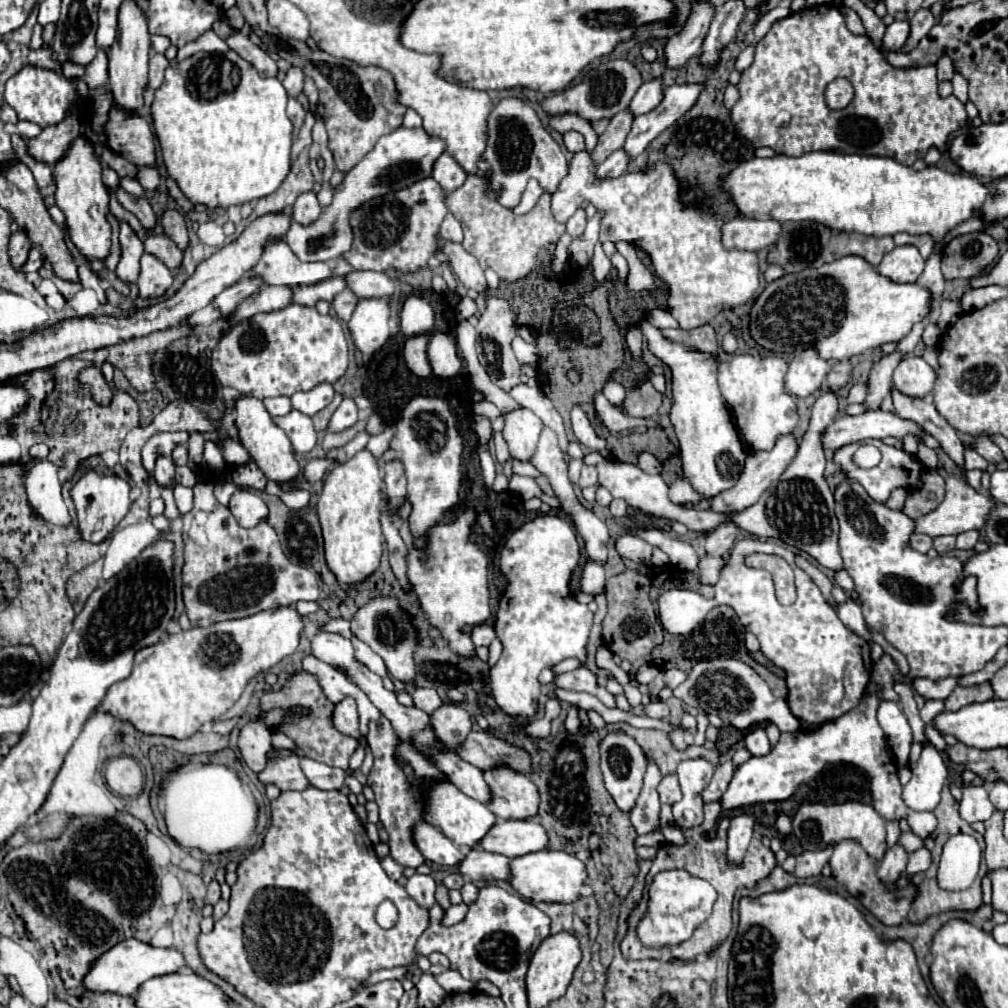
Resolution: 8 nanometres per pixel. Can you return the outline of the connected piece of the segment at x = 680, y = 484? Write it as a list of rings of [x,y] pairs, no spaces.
[[[678,477],[672,485],[670,485],[670,499],[678,505],[682,505],[684,501],[692,501],[698,503],[700,495],[690,487],[690,483],[686,483],[682,477]]]

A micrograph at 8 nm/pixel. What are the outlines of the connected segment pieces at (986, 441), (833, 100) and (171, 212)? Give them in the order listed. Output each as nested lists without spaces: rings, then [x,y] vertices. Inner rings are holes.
[[[980,435],[980,437],[976,437],[974,439],[974,449],[986,459],[986,461],[990,461],[990,463],[1002,463],[1002,461],[1006,461],[1006,457],[1002,455],[1002,451],[990,441],[990,437],[986,437],[986,435]]]
[[[834,79],[826,87],[826,103],[830,109],[844,109],[854,97],[854,89],[846,79]]]
[[[168,209],[168,211],[164,211],[160,225],[164,227],[166,237],[170,237],[170,239],[178,245],[178,249],[184,251],[186,245],[188,245],[188,231],[186,231],[186,227],[184,227],[186,223],[184,223],[182,213],[176,211],[176,209]]]

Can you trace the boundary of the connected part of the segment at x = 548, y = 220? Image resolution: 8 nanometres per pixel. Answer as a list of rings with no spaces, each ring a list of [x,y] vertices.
[[[470,175],[466,183],[446,197],[446,207],[462,223],[462,247],[472,253],[486,269],[494,269],[504,281],[524,279],[536,267],[536,255],[542,247],[558,243],[564,225],[556,223],[550,211],[550,193],[542,193],[534,209],[526,215],[516,215],[512,209],[502,207],[498,201],[486,197],[486,181]]]

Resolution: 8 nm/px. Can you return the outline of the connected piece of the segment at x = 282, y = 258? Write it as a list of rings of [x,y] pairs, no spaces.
[[[284,241],[268,245],[260,263],[250,273],[260,275],[266,281],[266,285],[314,285],[332,277],[332,269],[326,263],[300,263],[298,257],[288,247],[288,243]]]

